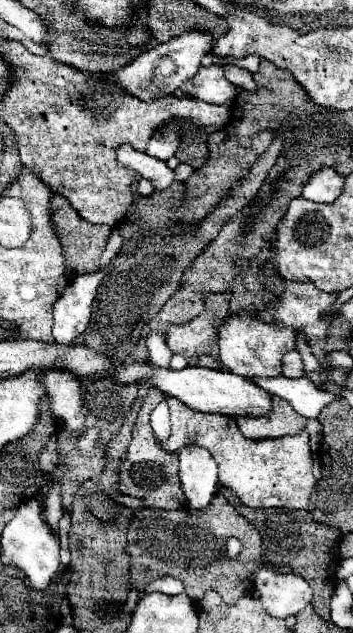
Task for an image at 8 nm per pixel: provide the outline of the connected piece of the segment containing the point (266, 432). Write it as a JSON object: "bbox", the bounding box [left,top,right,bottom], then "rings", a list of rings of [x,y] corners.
{"bbox":[236,396,306,440],"rings":[[[274,396],[274,410],[270,414],[262,418],[236,418],[236,424],[248,440],[294,436],[306,428],[306,420],[278,396]]]}

